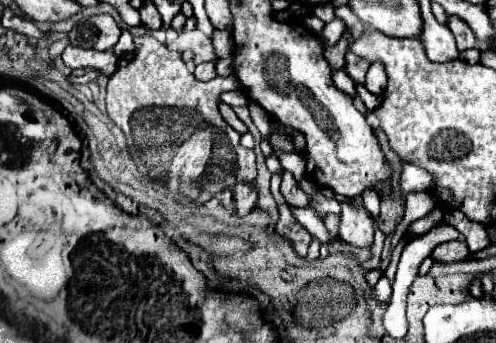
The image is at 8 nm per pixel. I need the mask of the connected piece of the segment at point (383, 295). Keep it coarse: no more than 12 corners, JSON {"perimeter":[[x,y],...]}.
{"perimeter":[[382,277],[374,287],[374,301],[388,303],[392,285]]}

